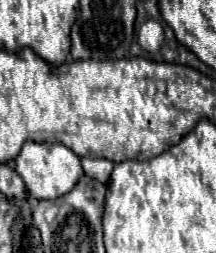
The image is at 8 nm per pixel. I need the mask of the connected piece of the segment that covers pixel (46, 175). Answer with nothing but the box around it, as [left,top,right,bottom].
[16,141,84,201]

